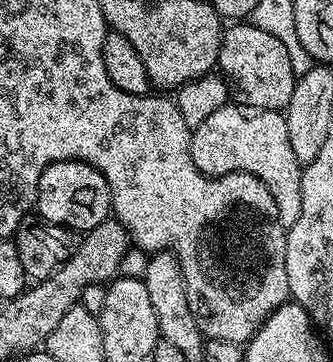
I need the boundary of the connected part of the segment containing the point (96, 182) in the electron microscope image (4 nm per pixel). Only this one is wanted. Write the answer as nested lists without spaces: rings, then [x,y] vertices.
[[[65,160],[51,162],[42,172],[36,193],[36,206],[43,221],[65,227],[72,232],[87,232],[109,218],[114,199],[104,173],[91,162]]]

